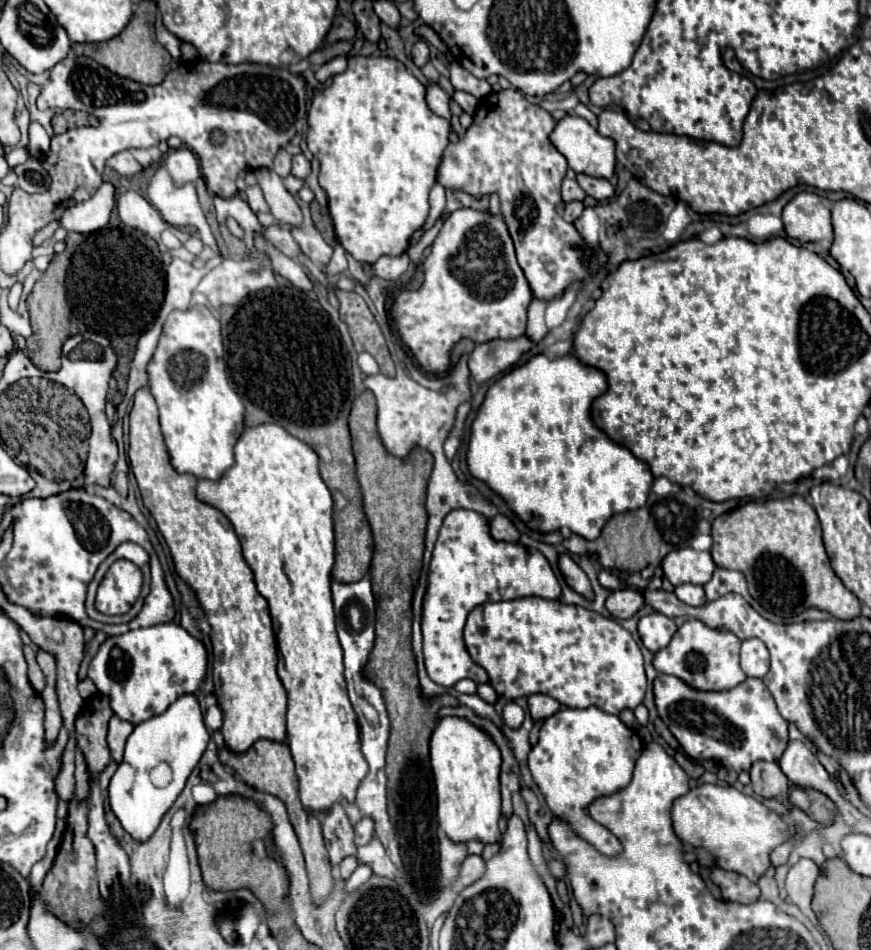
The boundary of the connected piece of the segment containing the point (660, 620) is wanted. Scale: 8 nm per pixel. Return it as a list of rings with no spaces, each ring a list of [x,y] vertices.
[[[648,614],[638,620],[640,640],[650,652],[658,652],[660,648],[668,646],[674,632],[676,632],[674,620],[664,614]]]

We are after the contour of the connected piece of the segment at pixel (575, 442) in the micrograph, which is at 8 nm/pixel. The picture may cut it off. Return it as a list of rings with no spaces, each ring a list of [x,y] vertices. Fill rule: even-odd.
[[[538,354],[524,366],[516,366],[488,388],[484,402],[470,426],[466,452],[470,474],[500,494],[510,510],[530,530],[548,534],[560,528],[570,528],[572,534],[578,534],[586,540],[598,538],[610,516],[642,508],[654,482],[646,462],[634,458],[630,450],[618,446],[594,426],[590,418],[590,404],[606,390],[608,382],[604,372],[582,364],[570,354],[554,360]]]

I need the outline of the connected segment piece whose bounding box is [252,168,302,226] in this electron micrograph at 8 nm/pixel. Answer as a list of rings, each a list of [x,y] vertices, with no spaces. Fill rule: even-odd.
[[[256,168],[256,170],[252,170],[252,174],[256,176],[256,182],[264,192],[264,198],[270,206],[270,214],[282,224],[300,226],[302,224],[300,206],[298,206],[296,198],[284,188],[282,178],[278,174],[274,174],[274,170],[270,170],[270,168]]]

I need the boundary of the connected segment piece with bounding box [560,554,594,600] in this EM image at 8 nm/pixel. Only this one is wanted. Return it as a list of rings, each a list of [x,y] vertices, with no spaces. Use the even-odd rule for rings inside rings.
[[[560,554],[560,572],[562,572],[566,584],[574,592],[578,592],[580,596],[584,596],[586,600],[594,598],[594,590],[592,590],[592,584],[588,580],[588,576],[584,574],[584,570],[568,554]]]

